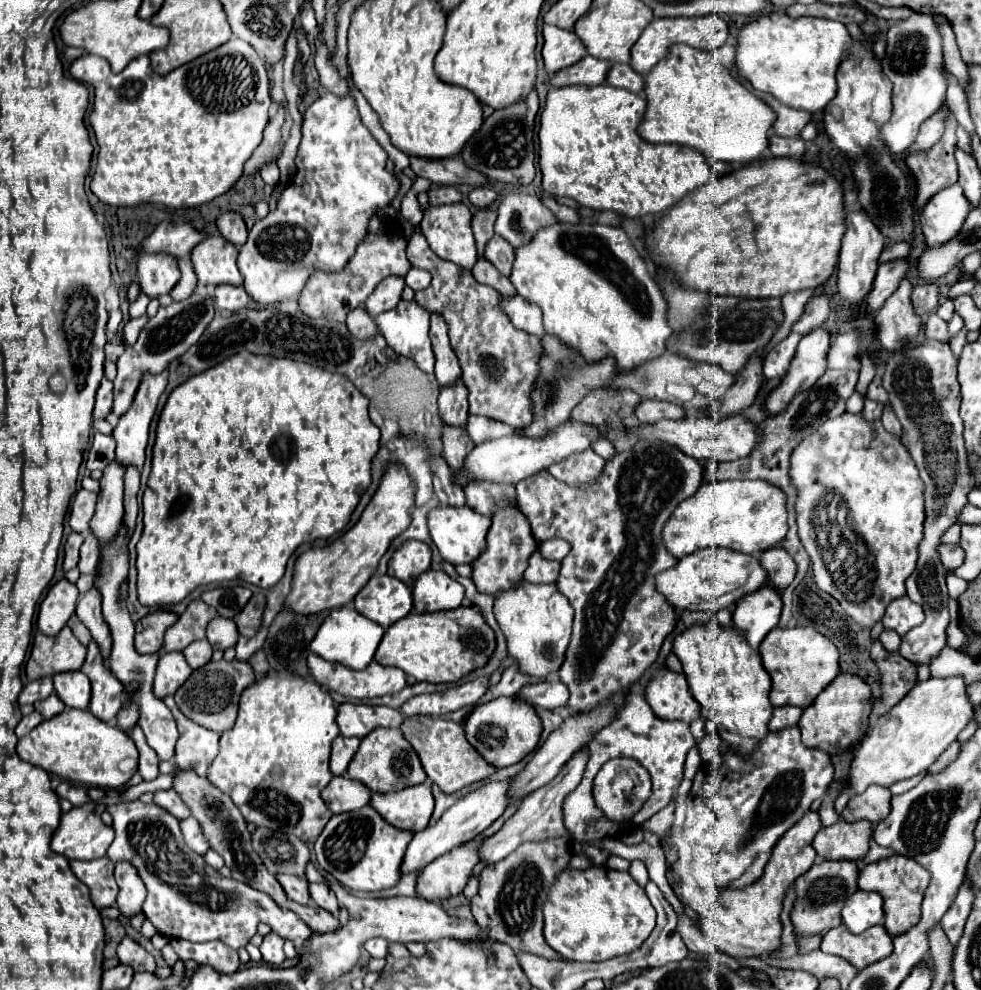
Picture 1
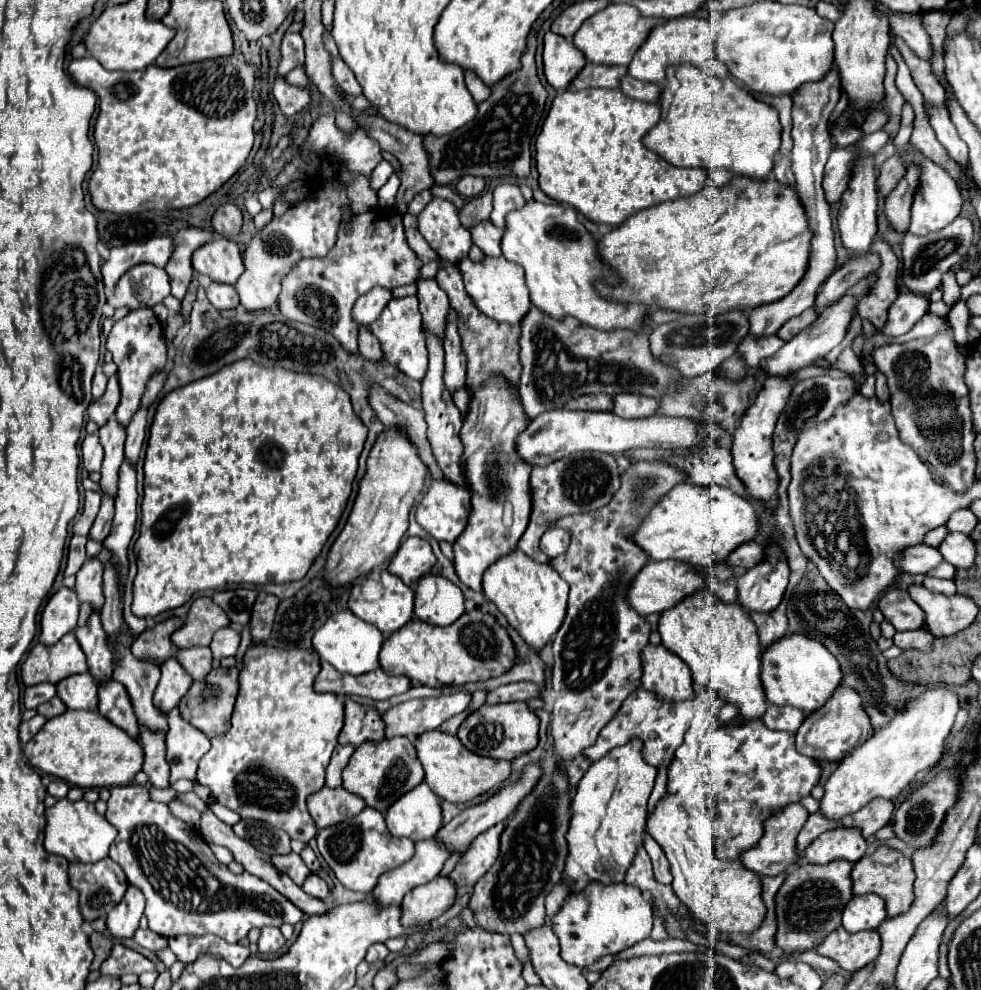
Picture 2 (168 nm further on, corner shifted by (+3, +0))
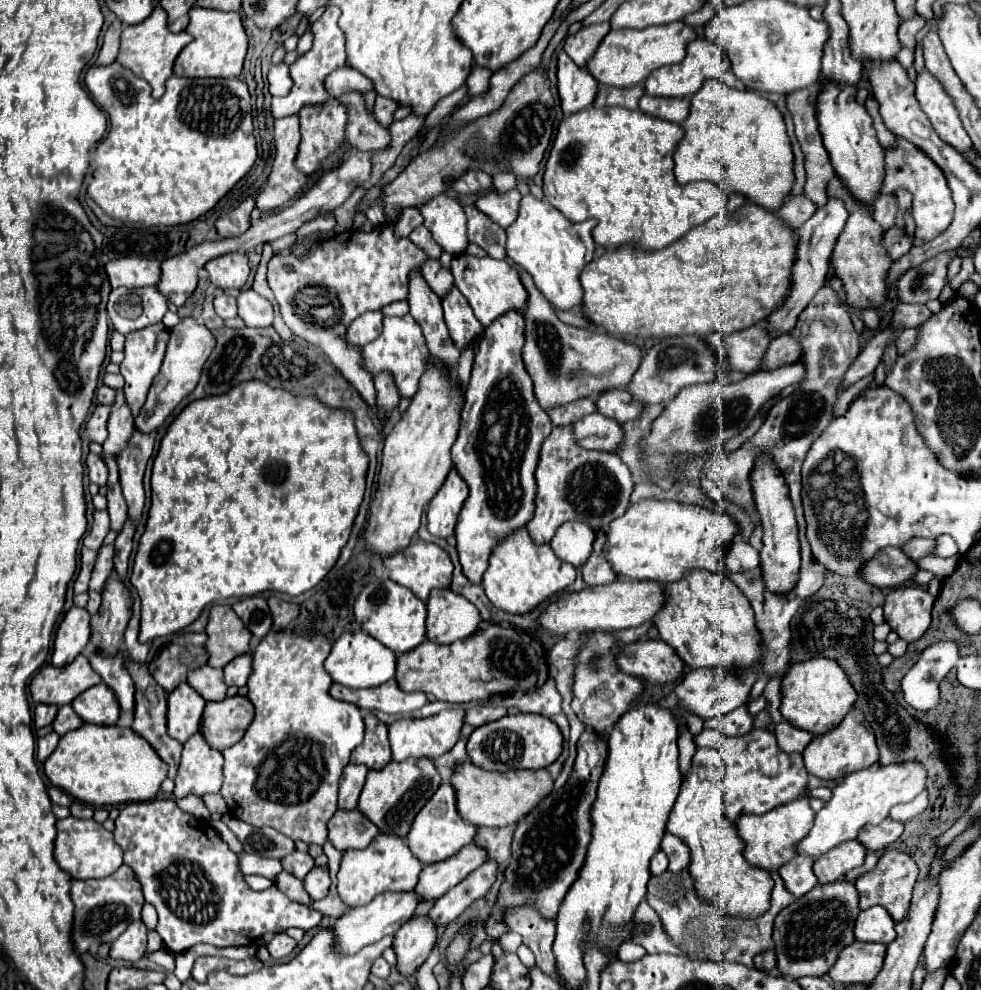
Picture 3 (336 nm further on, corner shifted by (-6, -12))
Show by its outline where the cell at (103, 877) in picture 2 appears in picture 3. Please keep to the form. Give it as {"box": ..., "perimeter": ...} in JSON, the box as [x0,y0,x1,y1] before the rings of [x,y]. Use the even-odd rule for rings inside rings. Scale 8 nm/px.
{"box":[71,865,143,953],"perimeter":[[[121,865],[113,875],[103,879],[73,879],[71,899],[75,903],[75,923],[73,923],[73,941],[79,953],[93,951],[101,943],[111,943],[117,939],[131,921],[141,919],[143,895],[141,885],[137,883],[133,871],[127,865]]]}

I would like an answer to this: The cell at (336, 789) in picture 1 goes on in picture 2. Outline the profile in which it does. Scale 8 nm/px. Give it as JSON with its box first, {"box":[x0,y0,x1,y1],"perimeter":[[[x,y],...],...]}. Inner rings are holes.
{"box":[308,787,366,829],"perimeter":[[[322,787],[308,799],[308,811],[318,829],[338,825],[344,819],[358,815],[364,807],[366,805],[362,803],[362,799],[358,799],[358,795],[346,791],[344,787],[338,789]]]}

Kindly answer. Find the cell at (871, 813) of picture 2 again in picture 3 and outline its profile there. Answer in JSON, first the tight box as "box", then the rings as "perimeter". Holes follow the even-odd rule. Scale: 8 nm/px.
{"box":[857,817,903,853],"perimeter":[[[887,817],[883,823],[879,823],[879,827],[863,827],[857,839],[865,845],[867,851],[877,853],[887,849],[893,841],[897,841],[901,833],[903,833],[903,823]]]}

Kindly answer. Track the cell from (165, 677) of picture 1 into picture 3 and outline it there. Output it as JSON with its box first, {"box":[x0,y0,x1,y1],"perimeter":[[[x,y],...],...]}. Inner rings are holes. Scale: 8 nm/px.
{"box":[167,683,205,743],"perimeter":[[[179,683],[167,697],[167,729],[169,735],[181,743],[185,743],[193,733],[199,731],[199,719],[205,707],[205,699],[189,685]]]}

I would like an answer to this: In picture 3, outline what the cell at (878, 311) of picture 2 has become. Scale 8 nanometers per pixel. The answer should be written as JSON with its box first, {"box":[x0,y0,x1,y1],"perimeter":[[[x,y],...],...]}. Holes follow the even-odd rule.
{"box":[827,177,893,311],"perimeter":[[[837,177],[829,181],[827,191],[829,191],[829,195],[843,199],[845,207],[849,211],[849,221],[847,221],[843,233],[839,235],[837,245],[833,249],[833,257],[831,257],[835,275],[843,281],[847,301],[851,307],[855,307],[859,311],[861,309],[881,309],[889,299],[887,271],[891,269],[891,263],[893,263],[887,255],[887,249],[883,247],[885,231],[879,227],[879,223],[875,223],[875,219],[871,217],[871,211],[867,207],[859,207],[859,203],[855,203],[851,199],[851,195],[847,193],[847,189],[843,187],[843,183]]]}

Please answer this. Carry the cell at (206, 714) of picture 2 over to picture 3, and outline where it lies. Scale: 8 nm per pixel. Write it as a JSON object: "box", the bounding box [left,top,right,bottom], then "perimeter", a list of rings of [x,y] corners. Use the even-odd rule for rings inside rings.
{"box":[201,695,253,751],"perimeter":[[[233,695],[223,701],[209,701],[201,719],[201,733],[205,741],[223,751],[243,739],[253,721],[253,703],[247,697]]]}

